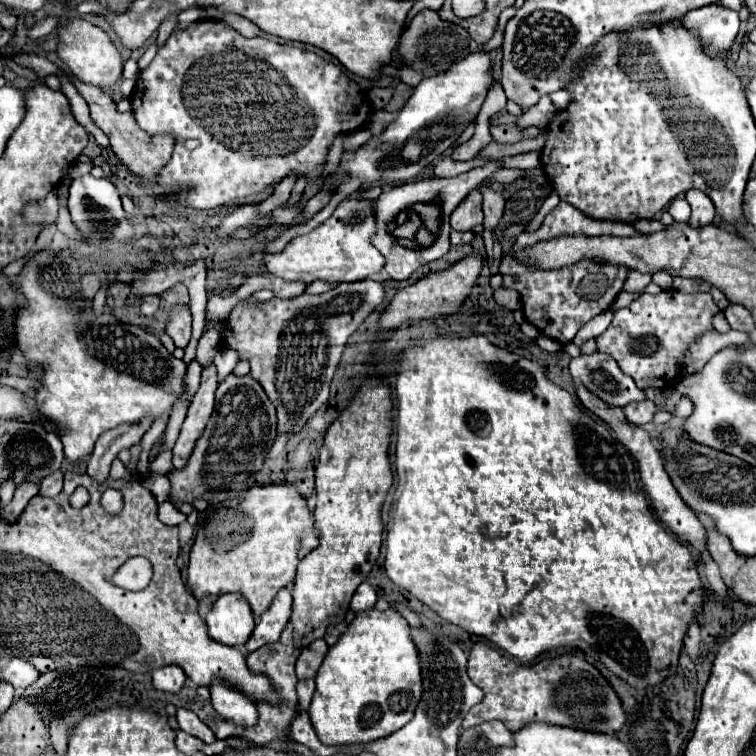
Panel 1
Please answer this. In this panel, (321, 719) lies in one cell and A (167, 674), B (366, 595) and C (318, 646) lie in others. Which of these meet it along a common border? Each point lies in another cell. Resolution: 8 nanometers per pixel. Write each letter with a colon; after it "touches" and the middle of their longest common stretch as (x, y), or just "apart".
A: apart
B: touches (366, 609)
C: touches (322, 662)

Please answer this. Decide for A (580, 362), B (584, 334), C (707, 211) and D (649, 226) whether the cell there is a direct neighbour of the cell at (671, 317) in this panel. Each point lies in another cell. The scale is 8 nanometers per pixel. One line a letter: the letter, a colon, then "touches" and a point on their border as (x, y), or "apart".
A: touches (620, 369)
B: touches (608, 326)
C: apart
D: apart

